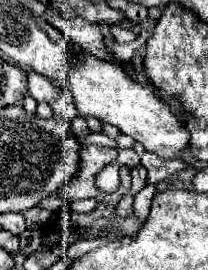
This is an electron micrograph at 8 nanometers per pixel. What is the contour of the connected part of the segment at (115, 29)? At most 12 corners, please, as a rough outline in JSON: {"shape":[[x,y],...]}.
{"shape":[[110,25],[110,33],[118,43],[136,41],[130,29]]}

